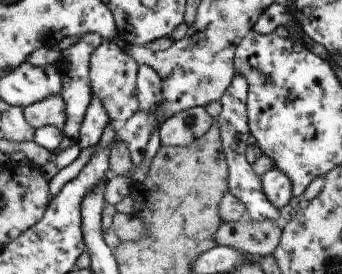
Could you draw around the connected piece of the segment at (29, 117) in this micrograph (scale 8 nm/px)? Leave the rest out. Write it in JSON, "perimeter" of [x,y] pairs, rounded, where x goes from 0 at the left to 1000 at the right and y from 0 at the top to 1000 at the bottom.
{"perimeter":[[[175,339],[67,394],[64,409],[76,445],[102,474],[129,460],[158,460],[175,482],[187,482],[190,376]]]}

